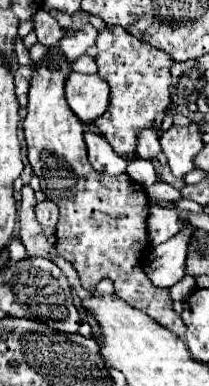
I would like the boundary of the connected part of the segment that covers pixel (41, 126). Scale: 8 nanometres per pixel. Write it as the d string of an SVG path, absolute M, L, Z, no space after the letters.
M49 46L45 58L33 70L29 106L23 120L33 172L41 180L43 194L53 200L61 212L57 222L57 250L75 266L85 290L95 290L99 280L111 278L115 284L115 294L121 300L147 312L155 322L169 328L177 336L183 336L187 328L181 316L171 308L169 290L155 288L143 272L143 262L147 260L149 250L147 194L127 174L103 176L89 164L83 142L85 126L67 108L67 100L63 96L69 72L71 64L59 46Z

